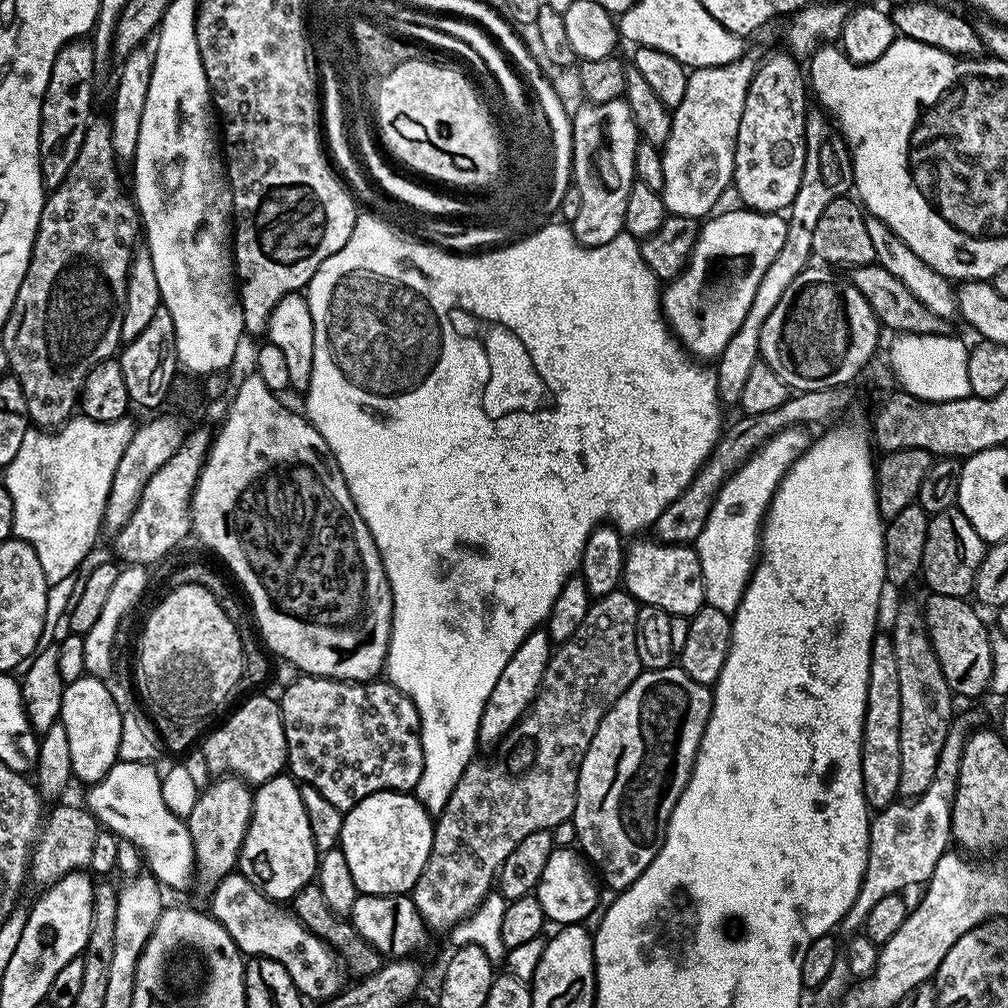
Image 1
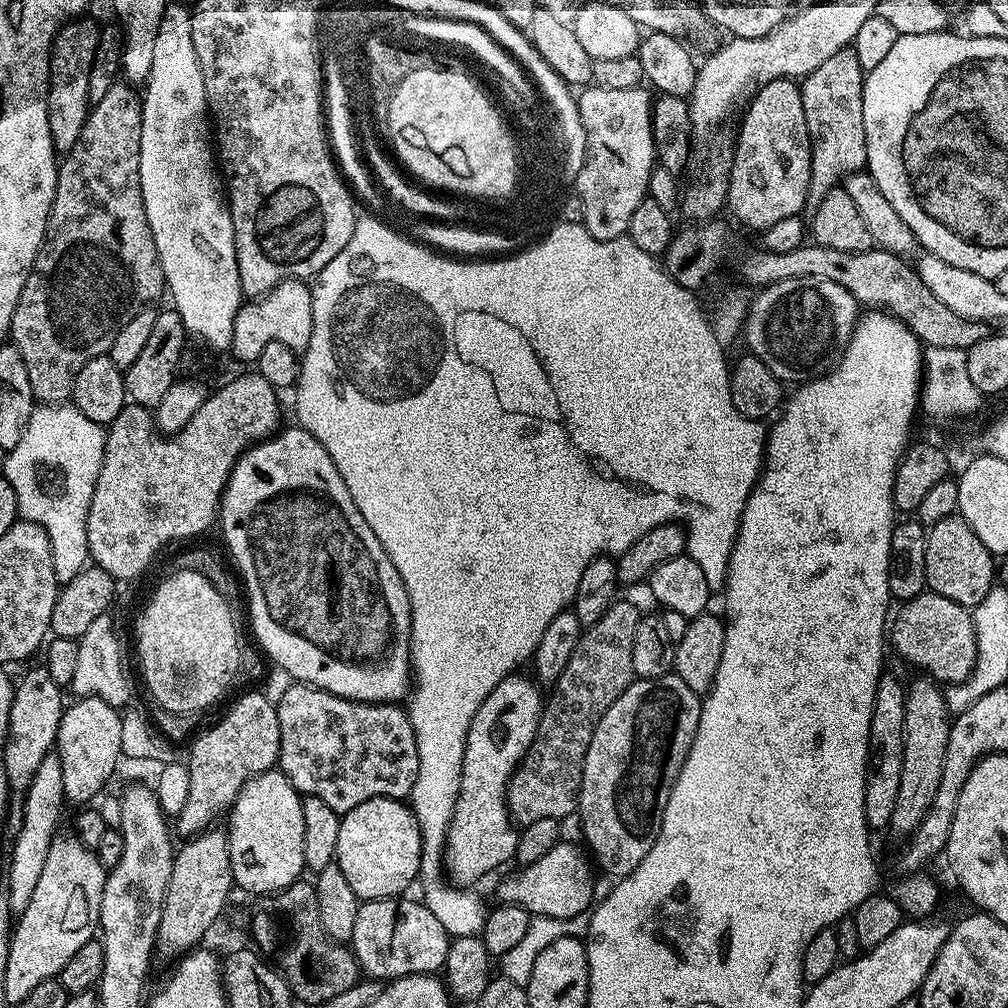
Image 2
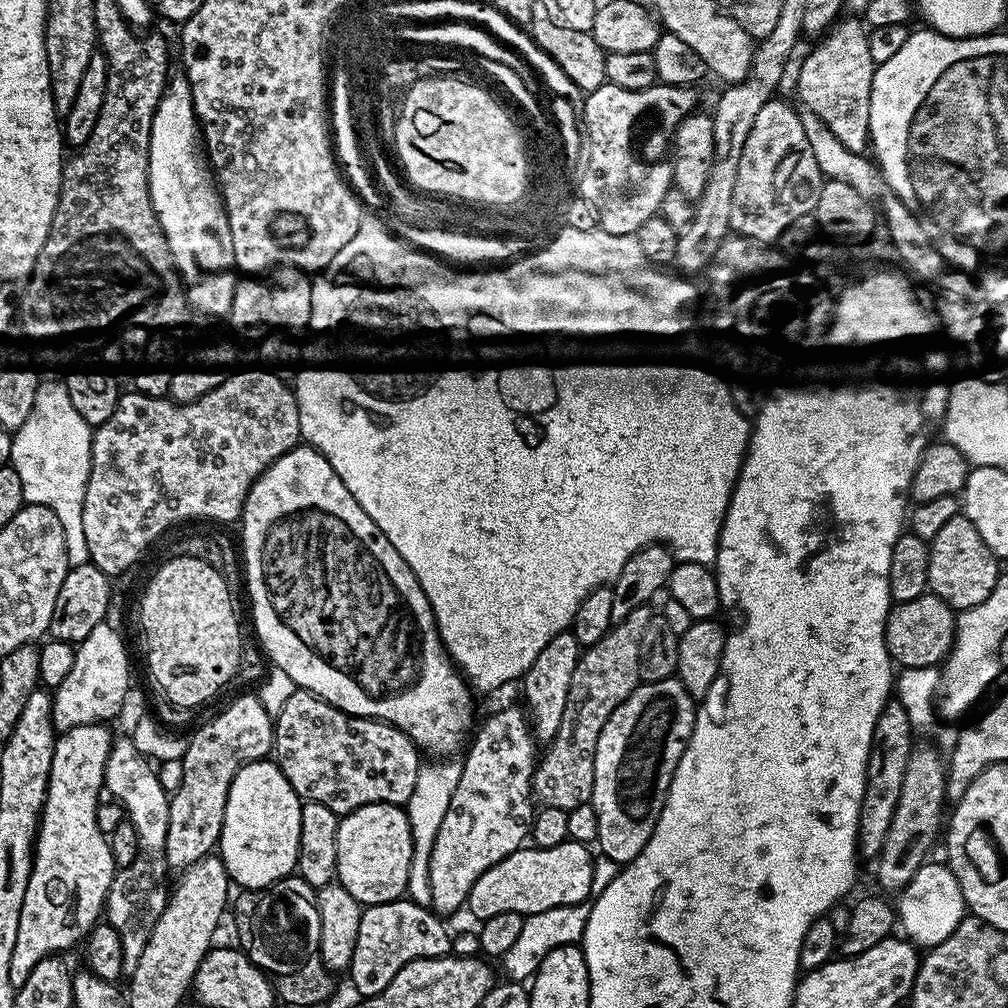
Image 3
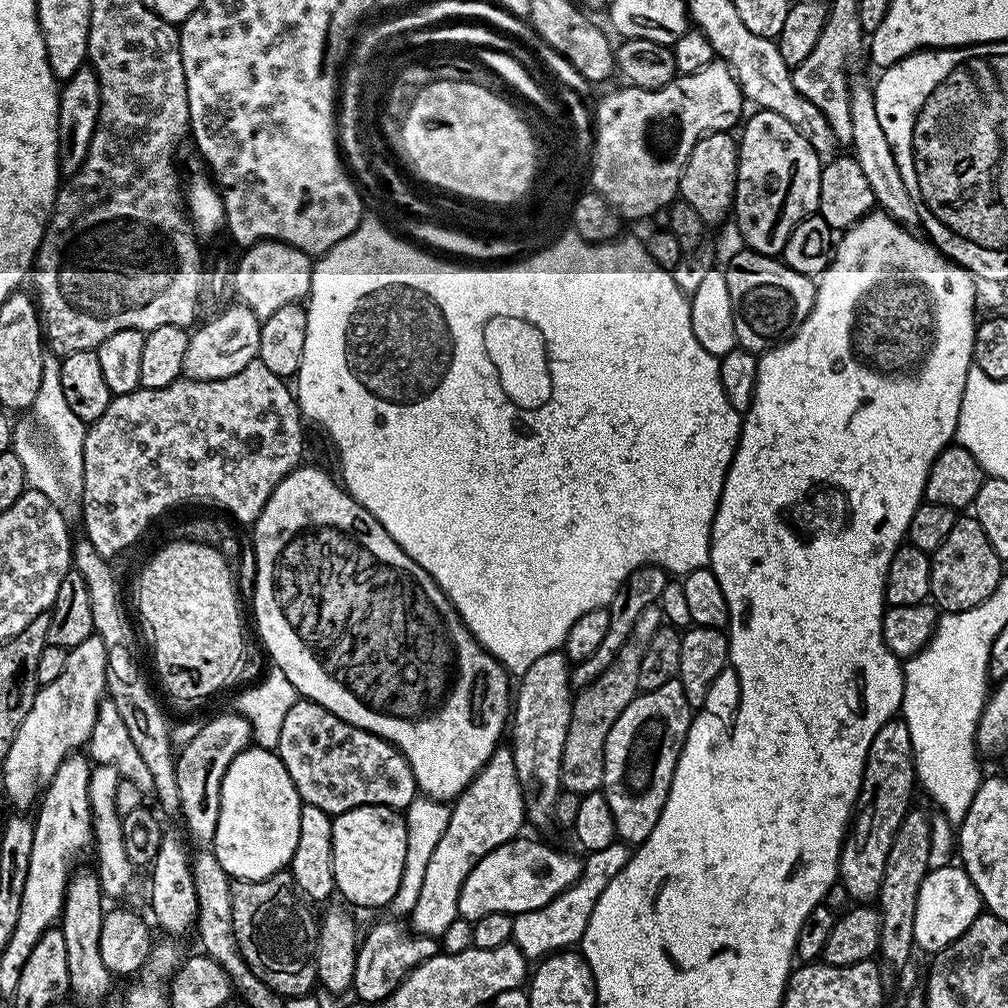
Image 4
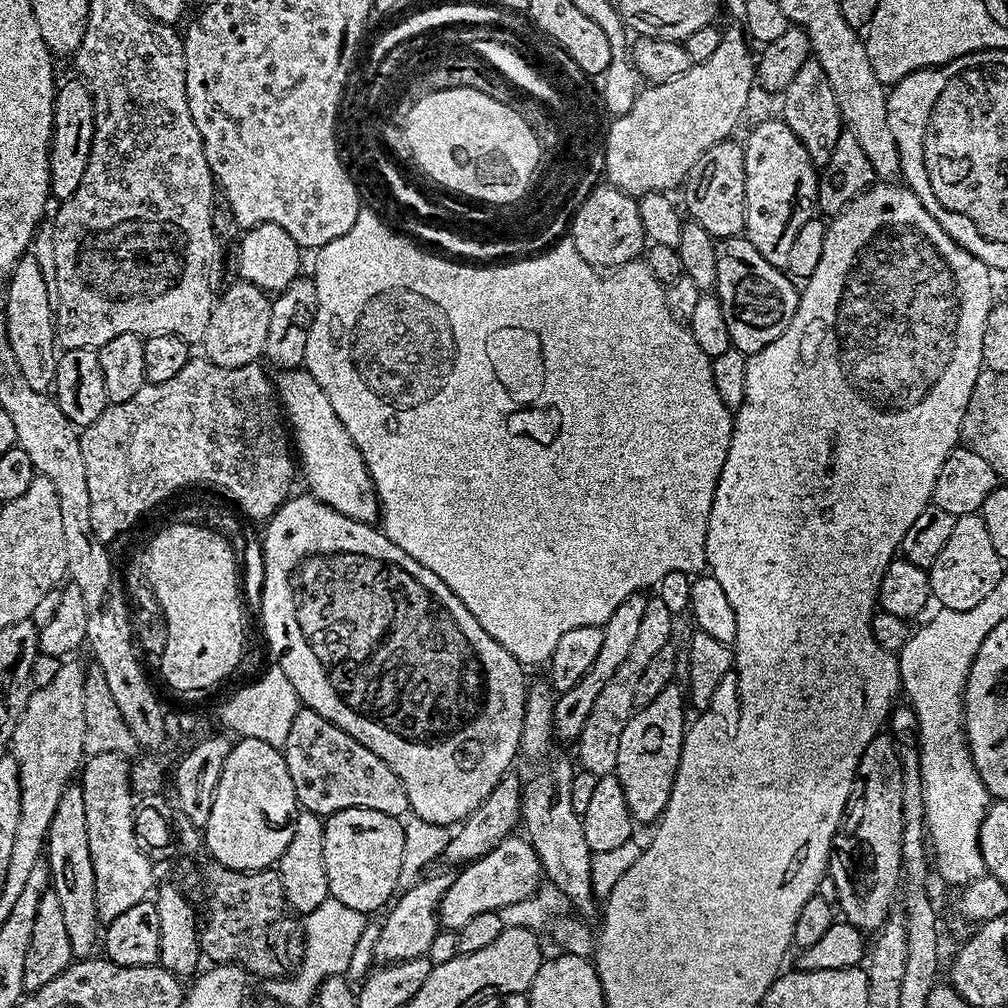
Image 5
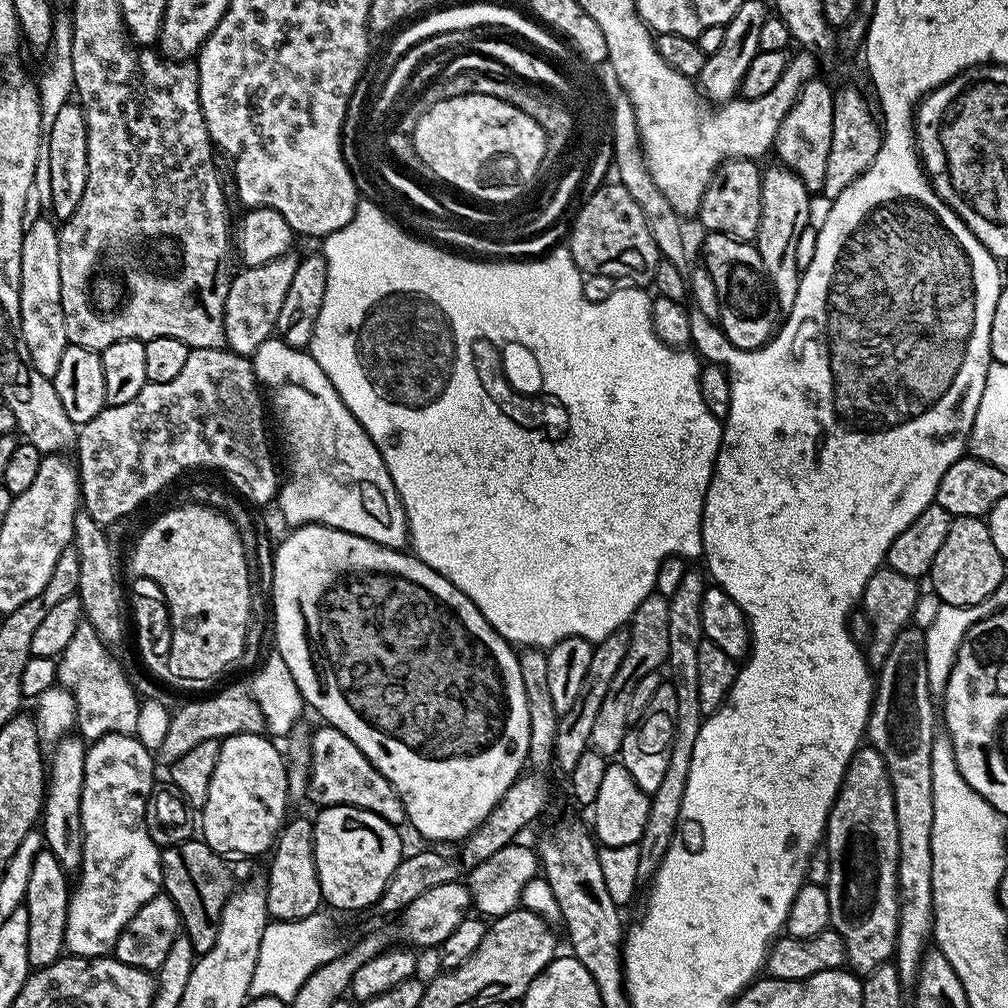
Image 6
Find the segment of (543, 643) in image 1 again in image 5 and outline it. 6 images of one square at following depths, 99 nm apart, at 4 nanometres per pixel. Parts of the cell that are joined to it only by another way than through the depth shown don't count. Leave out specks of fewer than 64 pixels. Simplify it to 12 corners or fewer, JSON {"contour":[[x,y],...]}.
{"contour":[[417,879],[387,909],[372,948],[397,964],[428,955],[450,880]]}

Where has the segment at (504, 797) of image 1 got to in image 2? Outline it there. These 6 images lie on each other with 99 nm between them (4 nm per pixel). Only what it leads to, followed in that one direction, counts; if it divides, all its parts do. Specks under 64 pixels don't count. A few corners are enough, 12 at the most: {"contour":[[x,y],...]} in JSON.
{"contour":[[642,612],[581,631],[508,783],[517,825],[577,811],[590,738],[634,682]]}

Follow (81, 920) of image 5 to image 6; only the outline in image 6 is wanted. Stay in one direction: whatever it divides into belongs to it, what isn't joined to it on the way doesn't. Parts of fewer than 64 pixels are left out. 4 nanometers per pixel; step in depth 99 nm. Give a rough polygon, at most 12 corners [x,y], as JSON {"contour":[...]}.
{"contour":[[56,741],[46,764],[42,835],[64,871],[82,862],[85,741]]}

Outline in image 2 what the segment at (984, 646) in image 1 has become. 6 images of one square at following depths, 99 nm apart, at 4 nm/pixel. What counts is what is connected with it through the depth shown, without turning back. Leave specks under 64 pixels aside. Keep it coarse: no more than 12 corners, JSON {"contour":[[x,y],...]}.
{"contour":[[922,591],[895,609],[890,644],[944,686],[976,664],[972,612]]}

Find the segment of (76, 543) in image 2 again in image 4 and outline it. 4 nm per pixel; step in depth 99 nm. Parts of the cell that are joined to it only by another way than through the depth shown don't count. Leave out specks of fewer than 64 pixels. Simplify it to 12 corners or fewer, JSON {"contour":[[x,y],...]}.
{"contour":[[48,354],[30,409],[48,440],[15,433],[27,487],[67,506],[83,493],[86,424]]}

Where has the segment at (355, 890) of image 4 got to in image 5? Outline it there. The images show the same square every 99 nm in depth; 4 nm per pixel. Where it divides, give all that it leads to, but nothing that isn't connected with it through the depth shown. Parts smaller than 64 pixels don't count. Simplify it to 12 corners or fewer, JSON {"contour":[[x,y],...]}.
{"contour":[[351,808],[324,820],[329,897],[383,909],[404,824]]}

